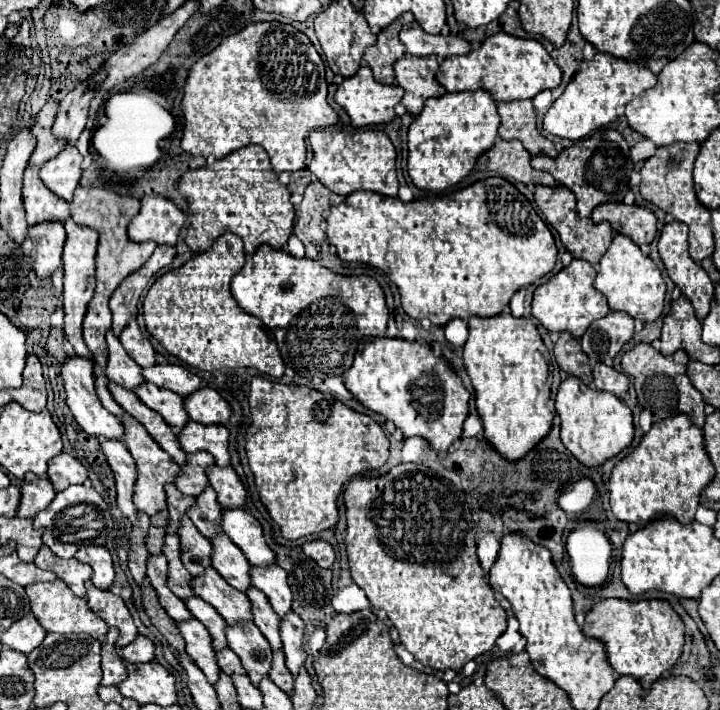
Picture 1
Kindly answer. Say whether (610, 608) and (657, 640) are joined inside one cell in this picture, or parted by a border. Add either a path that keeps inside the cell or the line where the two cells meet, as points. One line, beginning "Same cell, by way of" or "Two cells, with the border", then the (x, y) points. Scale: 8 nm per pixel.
Same cell, by way of (654, 614)

